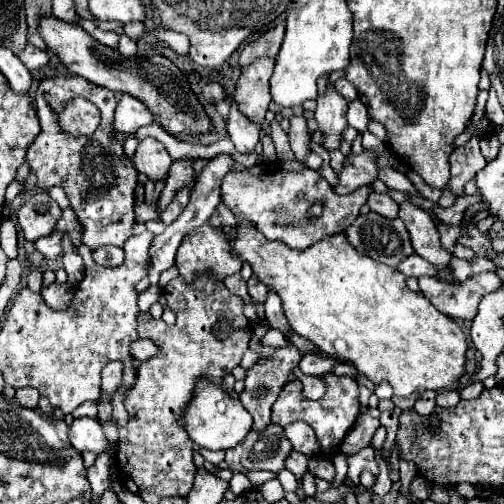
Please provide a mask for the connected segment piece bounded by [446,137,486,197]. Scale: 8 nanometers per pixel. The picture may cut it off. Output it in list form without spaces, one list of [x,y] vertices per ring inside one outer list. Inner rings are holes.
[[[472,137],[464,147],[458,147],[458,149],[452,151],[450,167],[452,167],[450,169],[452,177],[450,177],[448,185],[446,185],[446,189],[450,189],[452,195],[462,197],[464,195],[464,185],[470,179],[474,179],[480,169],[486,167],[486,159],[480,153],[476,137]]]

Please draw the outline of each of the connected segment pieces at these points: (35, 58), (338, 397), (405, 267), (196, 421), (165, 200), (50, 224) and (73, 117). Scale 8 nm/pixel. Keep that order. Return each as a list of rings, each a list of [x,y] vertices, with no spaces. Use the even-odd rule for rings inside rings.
[[[31,43],[26,44],[26,47],[19,55],[19,59],[29,71],[41,69],[50,63],[48,51],[40,50]]]
[[[324,373],[322,379],[328,385],[328,397],[318,399],[318,401],[306,401],[302,399],[303,385],[299,379],[286,384],[280,391],[280,397],[276,399],[272,407],[272,423],[278,425],[290,425],[294,421],[306,421],[314,431],[316,437],[322,445],[322,451],[330,451],[342,443],[346,434],[353,427],[359,414],[359,393],[358,383],[352,383],[354,377],[334,375],[334,373]],[[352,405],[352,407],[350,407]]]
[[[412,253],[408,259],[404,259],[402,263],[398,263],[396,271],[400,271],[404,277],[424,277],[424,275],[434,275],[434,267],[432,263],[428,263],[426,259],[422,259],[420,255]]]
[[[202,379],[200,383],[196,383],[194,399],[188,403],[188,409],[184,409],[180,415],[180,425],[190,435],[190,439],[200,447],[206,447],[210,451],[220,451],[220,449],[226,451],[244,441],[244,437],[252,429],[252,415],[244,411],[244,405],[240,403],[240,399],[230,397],[220,385],[214,385],[214,383],[208,383],[208,379]]]
[[[178,159],[172,163],[170,167],[170,173],[168,173],[168,179],[166,179],[166,187],[160,195],[160,213],[166,209],[166,205],[172,201],[172,197],[176,195],[178,189],[182,189],[184,185],[190,185],[194,181],[194,171],[192,171],[192,161],[194,159]]]
[[[44,191],[28,197],[16,213],[26,241],[36,241],[50,235],[60,215],[60,207]]]
[[[76,97],[68,101],[64,113],[60,113],[58,117],[58,123],[72,137],[88,137],[100,125],[100,111],[88,99]]]

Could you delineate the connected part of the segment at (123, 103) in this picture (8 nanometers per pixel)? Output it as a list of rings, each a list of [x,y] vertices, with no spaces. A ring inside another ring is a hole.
[[[122,93],[118,97],[118,105],[116,105],[116,117],[114,117],[114,129],[118,133],[136,133],[140,127],[154,123],[154,117],[150,115],[150,111],[146,109],[144,103],[140,103],[138,99]]]

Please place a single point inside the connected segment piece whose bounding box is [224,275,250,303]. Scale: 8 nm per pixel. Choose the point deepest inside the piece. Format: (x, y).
(235, 284)

